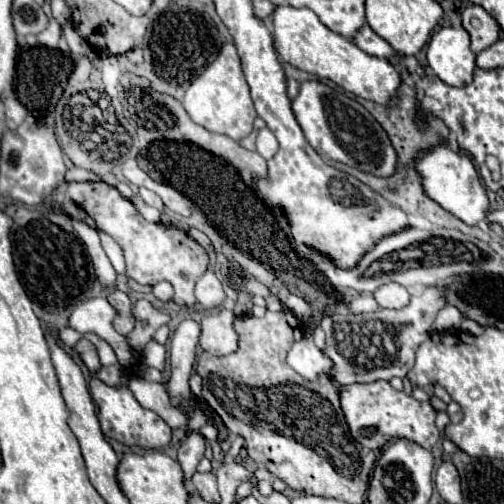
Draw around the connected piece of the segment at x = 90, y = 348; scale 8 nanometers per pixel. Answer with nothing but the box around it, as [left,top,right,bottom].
[75,340,101,370]

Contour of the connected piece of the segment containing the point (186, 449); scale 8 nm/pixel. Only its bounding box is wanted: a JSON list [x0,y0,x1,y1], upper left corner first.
[177,432,205,484]

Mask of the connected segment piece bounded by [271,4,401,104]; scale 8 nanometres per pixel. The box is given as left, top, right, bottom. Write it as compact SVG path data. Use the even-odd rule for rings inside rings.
M287 4L275 6L271 14L273 24L273 46L279 58L299 70L305 70L309 74L317 74L319 78L333 80L343 90L373 100L377 104L395 104L395 90L401 84L399 72L393 68L389 60L375 58L363 50L359 50L351 40L331 32L317 14L309 8L293 8Z

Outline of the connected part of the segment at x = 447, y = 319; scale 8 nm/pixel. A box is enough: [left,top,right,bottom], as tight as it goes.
[433,306,461,332]

